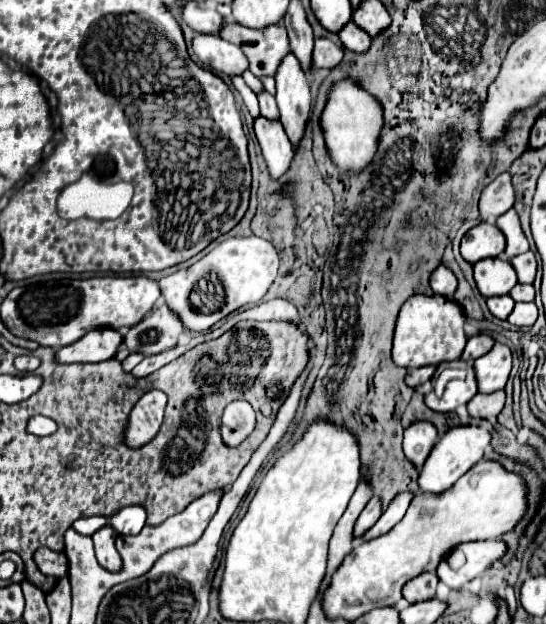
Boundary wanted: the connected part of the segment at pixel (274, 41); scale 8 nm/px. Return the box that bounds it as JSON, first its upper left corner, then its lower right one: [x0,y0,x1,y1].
[219,19,291,77]

